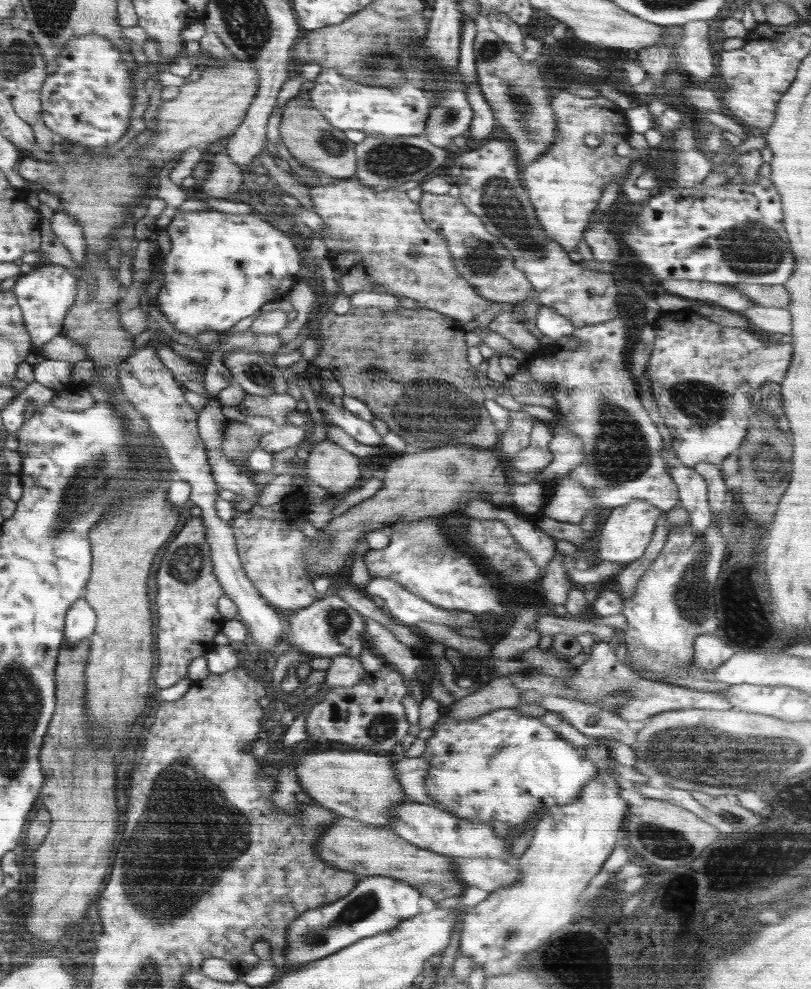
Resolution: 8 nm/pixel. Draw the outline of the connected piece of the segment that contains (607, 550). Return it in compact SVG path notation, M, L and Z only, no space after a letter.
M634 500L624 506L612 509L606 522L604 521L601 525L599 555L596 560L624 565L638 560L652 540L656 521L662 512L660 508L652 506L646 500Z

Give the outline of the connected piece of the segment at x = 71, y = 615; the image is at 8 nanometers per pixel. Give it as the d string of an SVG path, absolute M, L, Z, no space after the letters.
M78 598L69 607L65 618L63 646L76 646L84 638L90 638L96 626L96 614L84 598Z

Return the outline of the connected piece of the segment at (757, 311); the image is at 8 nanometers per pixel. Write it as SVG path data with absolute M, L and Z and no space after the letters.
M756 304L741 314L747 316L750 324L754 324L758 331L766 335L772 333L790 334L792 330L792 317L784 308L764 307Z

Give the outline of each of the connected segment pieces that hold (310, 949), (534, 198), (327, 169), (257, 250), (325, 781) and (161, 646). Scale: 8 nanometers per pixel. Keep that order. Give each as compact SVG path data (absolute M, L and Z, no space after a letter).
M387 876L361 878L346 896L322 907L311 908L288 925L284 947L288 970L294 972L300 966L330 956L356 941L394 931L400 922L420 912L420 897L418 889L400 879Z
M561 90L550 104L556 117L556 142L544 156L522 168L528 198L542 230L571 255L583 241L583 232L608 183L622 184L628 177L632 156L616 154L616 145L630 138L627 112L604 96L583 98Z
M304 80L300 92L288 100L283 108L279 127L280 141L297 162L322 171L332 181L352 178L356 172L354 143L346 137L346 131L334 128L316 108L310 106L310 90L314 83L312 80Z
M218 209L216 211L186 211L178 212L172 222L164 228L169 234L171 249L168 254L163 257L161 265L158 265L158 260L152 262L152 268L162 266L164 272L164 284L157 299L158 307L164 314L166 319L174 325L174 328L179 333L184 333L190 337L206 331L215 331L218 334L230 331L232 326L240 320L250 317L261 310L265 304L269 307L276 306L287 298L291 289L298 283L298 271L300 270L300 254L292 238L286 236L285 230L278 230L270 225L267 221L260 219L257 214L230 214Z
M358 750L312 752L296 756L294 761L290 762L290 766L296 770L302 789L312 802L334 811L339 816L384 829L388 822L397 820L390 810L412 802L395 776L395 764L396 762L389 760L386 755Z
M191 517L184 524L172 544L169 544L162 562L160 562L157 574L156 584L160 588L158 590L160 594L157 594L158 600L155 600L155 603L156 608L158 608L156 612L160 616L158 616L156 646L158 646L158 652L160 652L160 668L158 668L158 674L156 674L156 686L164 690L164 688L174 686L176 682L180 682L180 680L184 680L188 676L188 665L190 662L194 658L198 658L198 656L207 654L214 646L214 636L220 632L220 628L226 621L220 616L220 611L218 611L217 607L218 599L224 595L224 589L218 579L216 579L214 569L212 569L210 545L206 541L206 527L204 527L202 517Z

